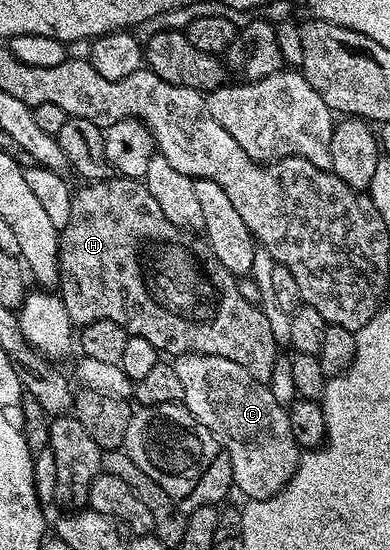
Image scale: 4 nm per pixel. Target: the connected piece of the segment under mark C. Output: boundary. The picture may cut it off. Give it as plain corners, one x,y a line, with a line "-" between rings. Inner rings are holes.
178,355
175,356
174,366
182,381
184,406
202,425
206,425
206,429
216,434
221,445
228,450
235,490
248,495
244,497
249,500
269,499
271,495
279,493
288,484
290,477
294,477
302,449
294,441
294,433
290,433
286,408
274,401
269,384
260,383
250,372
242,369
242,365
217,355

